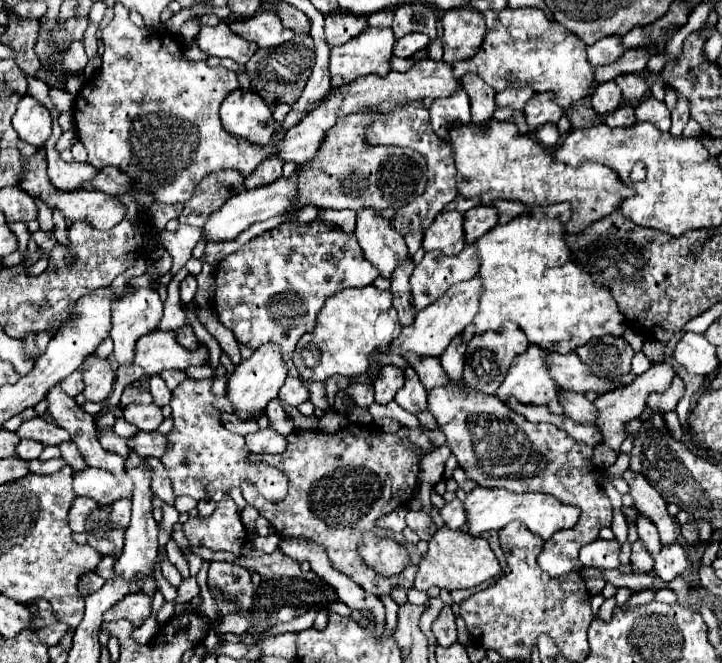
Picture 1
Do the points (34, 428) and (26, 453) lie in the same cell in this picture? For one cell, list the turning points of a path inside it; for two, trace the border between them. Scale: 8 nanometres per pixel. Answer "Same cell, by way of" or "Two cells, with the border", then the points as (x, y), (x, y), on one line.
Two cells, with the border (20, 438), (32, 439), (38, 441), (40, 444), (43, 444), (44, 446)

